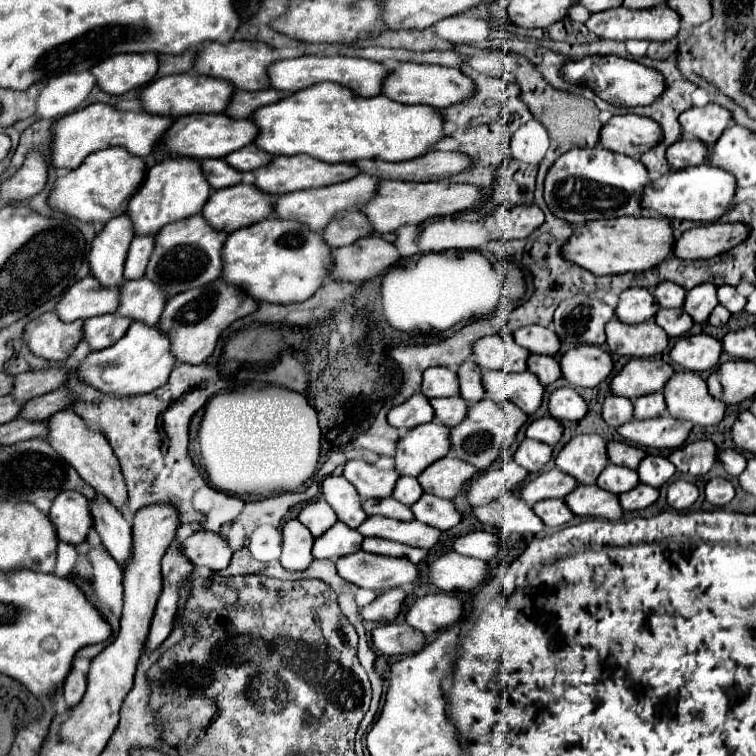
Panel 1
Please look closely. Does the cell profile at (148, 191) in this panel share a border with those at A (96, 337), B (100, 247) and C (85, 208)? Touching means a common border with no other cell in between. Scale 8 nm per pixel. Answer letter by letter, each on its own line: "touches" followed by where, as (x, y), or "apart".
A: apart
B: touches (131, 224)
C: touches (136, 190)

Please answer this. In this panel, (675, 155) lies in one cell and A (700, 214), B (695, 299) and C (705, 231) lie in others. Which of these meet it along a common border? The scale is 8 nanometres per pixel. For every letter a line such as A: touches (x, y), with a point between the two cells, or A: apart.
A: touches (687, 166)
B: apart
C: apart

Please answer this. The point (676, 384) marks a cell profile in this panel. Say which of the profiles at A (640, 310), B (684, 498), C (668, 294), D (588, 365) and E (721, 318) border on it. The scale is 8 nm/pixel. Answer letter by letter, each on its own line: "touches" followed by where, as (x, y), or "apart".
A: apart
B: apart
C: apart
D: apart
E: apart

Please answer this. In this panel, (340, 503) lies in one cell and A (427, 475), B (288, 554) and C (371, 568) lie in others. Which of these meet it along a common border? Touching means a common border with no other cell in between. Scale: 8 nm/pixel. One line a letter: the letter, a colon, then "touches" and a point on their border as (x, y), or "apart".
A: apart
B: apart
C: apart

